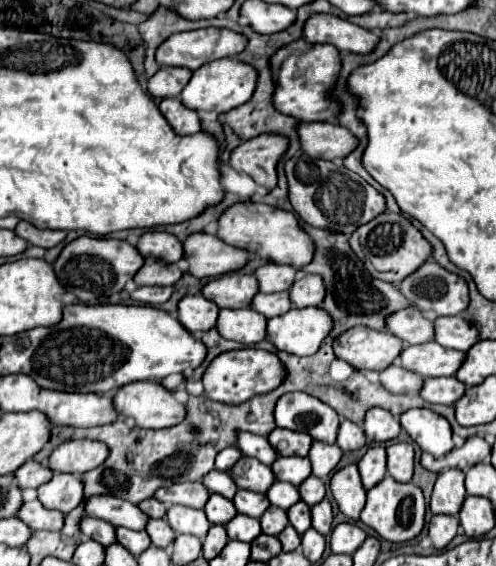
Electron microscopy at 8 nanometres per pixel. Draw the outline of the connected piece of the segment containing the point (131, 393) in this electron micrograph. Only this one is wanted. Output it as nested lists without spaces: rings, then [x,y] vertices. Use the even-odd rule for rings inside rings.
[[[135,381],[123,385],[113,401],[121,415],[135,419],[137,427],[145,429],[173,427],[187,415],[185,405],[175,401],[171,391],[159,381]]]

